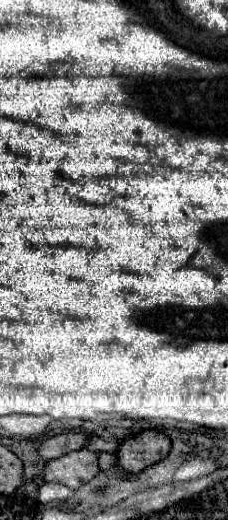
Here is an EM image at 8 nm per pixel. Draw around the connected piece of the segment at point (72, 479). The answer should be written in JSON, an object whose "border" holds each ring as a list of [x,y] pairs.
{"border":[[[87,449],[71,451],[59,459],[53,459],[45,465],[43,479],[67,485],[69,489],[79,489],[81,483],[91,481],[97,475],[97,453]]]}

